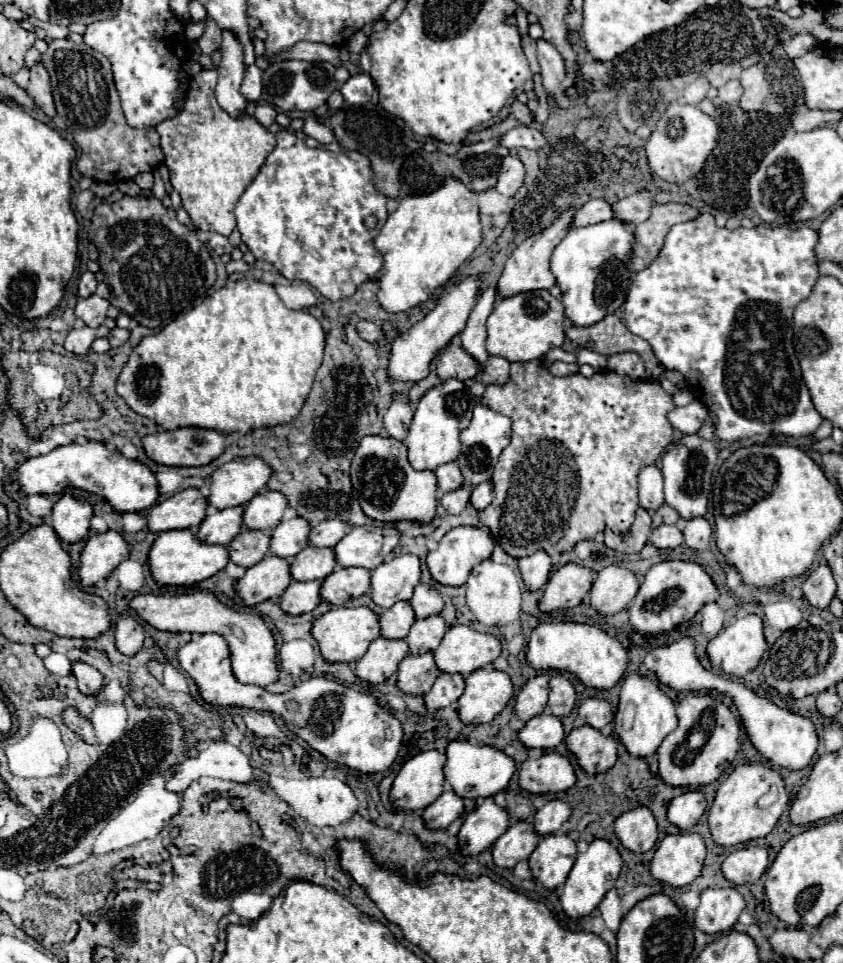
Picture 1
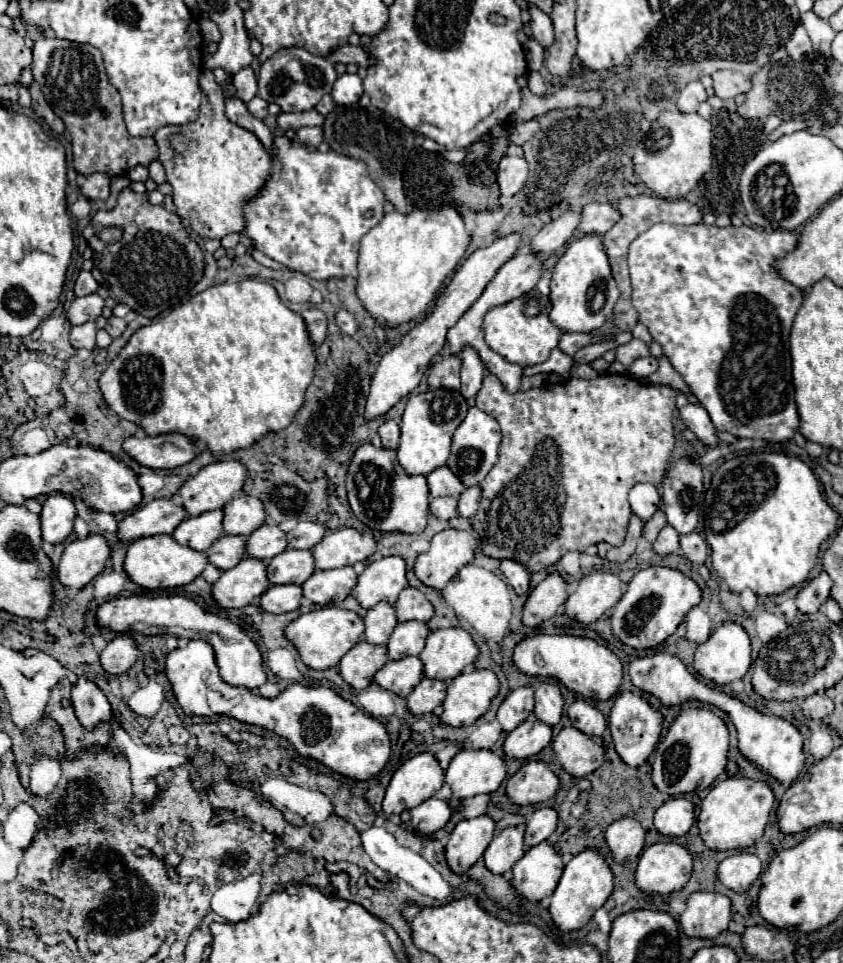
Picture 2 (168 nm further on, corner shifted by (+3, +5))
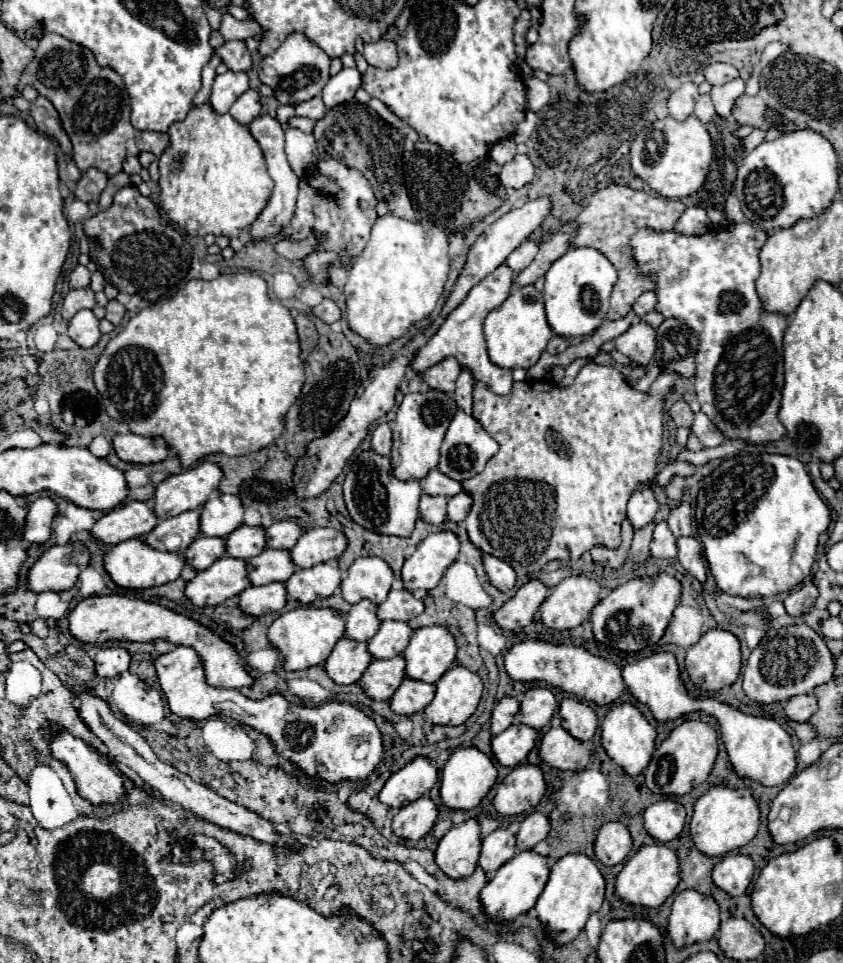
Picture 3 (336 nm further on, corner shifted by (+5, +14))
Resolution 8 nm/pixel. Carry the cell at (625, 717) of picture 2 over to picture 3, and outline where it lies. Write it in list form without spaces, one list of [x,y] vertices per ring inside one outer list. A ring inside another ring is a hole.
[[[633,704],[613,706],[601,724],[601,746],[605,748],[607,756],[629,776],[637,776],[647,768],[655,752],[655,736],[655,728]]]

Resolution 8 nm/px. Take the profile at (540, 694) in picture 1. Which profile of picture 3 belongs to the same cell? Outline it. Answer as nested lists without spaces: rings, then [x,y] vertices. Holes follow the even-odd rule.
[[[505,696],[503,700],[499,700],[495,704],[495,710],[493,710],[493,716],[491,716],[491,726],[489,726],[491,736],[497,736],[503,730],[507,730],[513,724],[517,712],[519,712],[519,700],[517,698]]]

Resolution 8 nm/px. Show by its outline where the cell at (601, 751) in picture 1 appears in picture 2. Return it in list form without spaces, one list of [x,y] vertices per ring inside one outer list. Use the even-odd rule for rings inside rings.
[[[573,725],[559,731],[553,741],[553,753],[563,769],[573,777],[585,777],[593,773],[601,767],[605,757],[603,747]]]

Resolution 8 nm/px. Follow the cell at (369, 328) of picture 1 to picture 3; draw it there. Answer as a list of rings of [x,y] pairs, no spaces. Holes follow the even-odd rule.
[[[323,300],[319,306],[313,306],[313,308],[311,308],[311,314],[313,314],[315,318],[327,322],[327,324],[337,322],[337,320],[341,318],[341,312],[339,312],[339,308],[337,308],[337,304],[335,304],[333,300]]]

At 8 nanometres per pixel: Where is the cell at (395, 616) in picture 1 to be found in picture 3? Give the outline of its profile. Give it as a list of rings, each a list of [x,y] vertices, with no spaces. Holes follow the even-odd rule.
[[[361,600],[351,606],[351,610],[345,616],[345,638],[367,642],[375,636],[379,630],[379,618],[375,616],[375,604],[369,600]]]

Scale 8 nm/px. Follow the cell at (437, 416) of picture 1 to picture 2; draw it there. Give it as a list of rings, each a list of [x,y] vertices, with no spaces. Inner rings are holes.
[[[429,389],[415,397],[409,397],[401,419],[401,443],[397,447],[397,459],[405,473],[427,475],[433,469],[447,463],[451,455],[453,433],[465,419],[469,405],[457,389]]]

